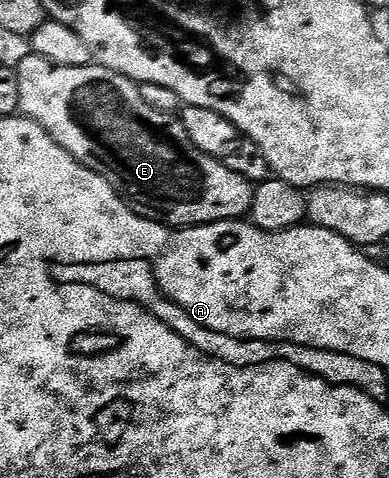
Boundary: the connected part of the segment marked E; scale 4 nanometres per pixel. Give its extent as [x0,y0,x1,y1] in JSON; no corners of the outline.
[17,55,255,227]

